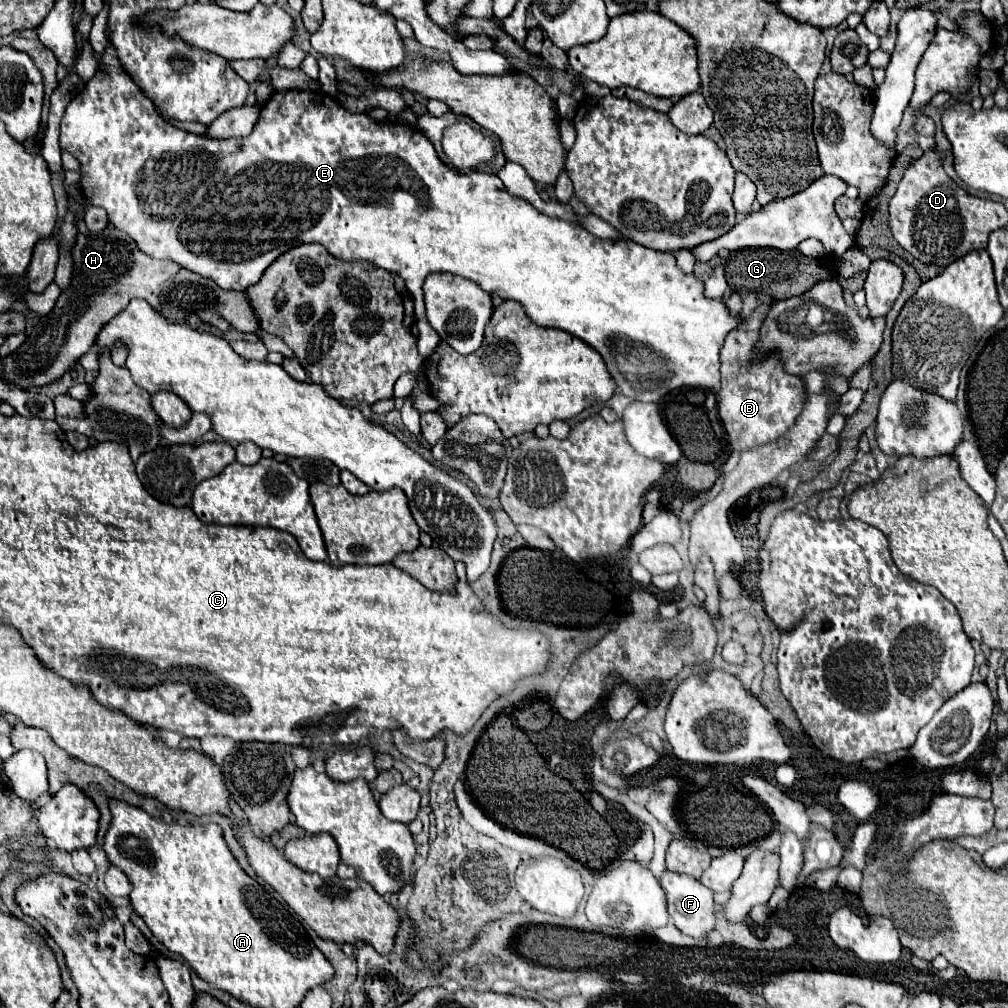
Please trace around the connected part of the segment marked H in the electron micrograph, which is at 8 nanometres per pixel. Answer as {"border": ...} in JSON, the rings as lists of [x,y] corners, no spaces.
{"border":[[[109,226],[101,232],[77,234],[77,242],[71,250],[73,276],[71,284],[59,296],[55,308],[35,324],[27,340],[17,352],[5,358],[5,382],[27,390],[29,386],[45,386],[65,374],[93,344],[97,330],[103,328],[117,312],[121,312],[133,298],[147,300],[169,322],[185,324],[187,314],[197,308],[209,308],[219,312],[231,328],[239,332],[257,334],[269,352],[279,352],[284,357],[295,357],[281,338],[267,332],[257,332],[257,318],[253,316],[243,292],[223,290],[211,278],[199,276],[173,260],[157,260],[147,256],[133,238],[125,232]]]}

